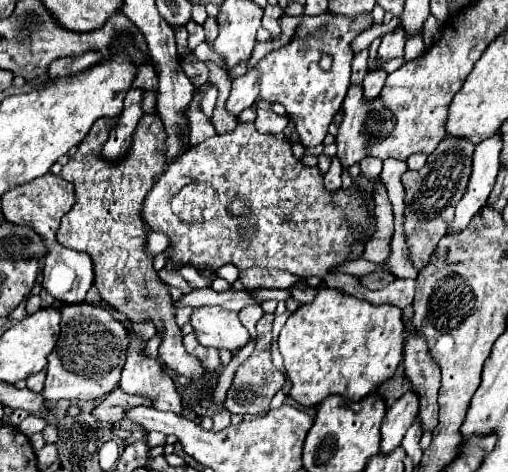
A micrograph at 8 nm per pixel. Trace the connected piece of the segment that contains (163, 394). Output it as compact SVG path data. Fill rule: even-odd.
M129 332L129 352L119 382L121 390L127 394L151 396L157 410L181 414L181 396L177 394L171 376L161 368L157 360L143 354L143 346L145 344L139 342L133 332Z

